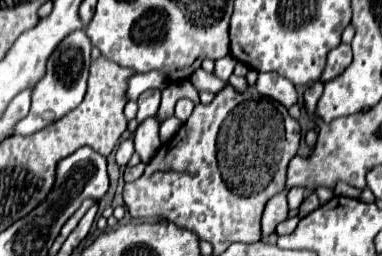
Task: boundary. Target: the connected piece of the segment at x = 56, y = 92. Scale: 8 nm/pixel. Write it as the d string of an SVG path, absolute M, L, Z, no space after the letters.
M82 29L69 34L53 50L53 56L49 56L47 72L45 76L33 86L31 92L31 112L27 118L23 118L17 128L17 132L25 134L31 130L31 118L47 118L47 114L67 114L69 110L77 108L85 96L87 90L87 76L89 76L89 64L91 64L91 41Z

